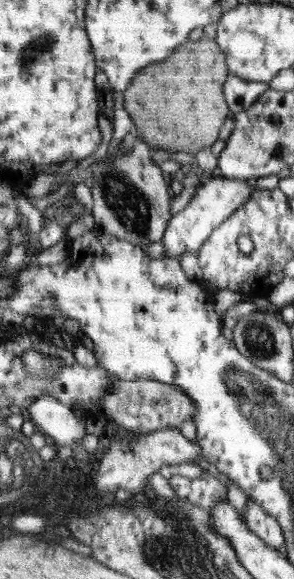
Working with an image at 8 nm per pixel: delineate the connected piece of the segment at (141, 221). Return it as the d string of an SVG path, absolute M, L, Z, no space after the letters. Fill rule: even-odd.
M132 129L107 159L94 162L92 169L92 214L97 224L110 235L143 247L162 241L173 217L170 178L152 161L152 154L152 147Z

